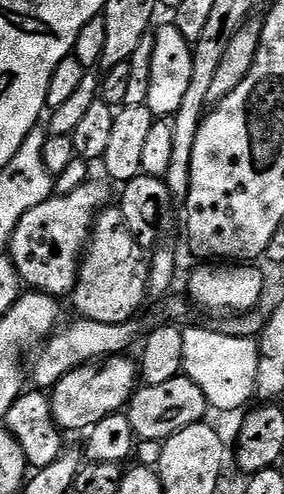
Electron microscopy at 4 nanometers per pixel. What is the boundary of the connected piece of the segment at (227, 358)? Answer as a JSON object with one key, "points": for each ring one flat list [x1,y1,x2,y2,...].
{"points":[[219,329,184,330,182,340,183,373,206,396,209,407,216,410,243,411,251,398,254,398,258,364,260,363,260,348,256,338,235,338,221,334]]}

